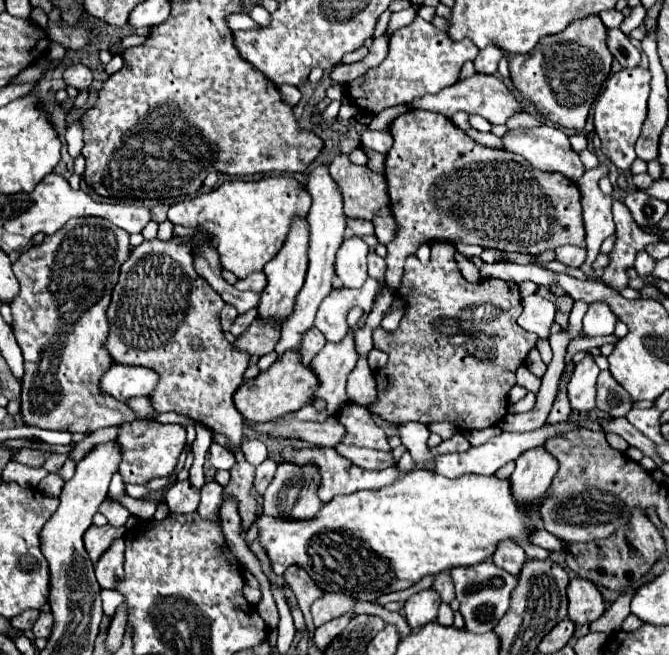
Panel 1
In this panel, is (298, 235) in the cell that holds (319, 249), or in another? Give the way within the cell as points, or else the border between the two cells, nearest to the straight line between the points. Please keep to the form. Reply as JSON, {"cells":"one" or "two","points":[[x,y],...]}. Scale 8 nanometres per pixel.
{"cells":"two","points":[[284,321],[291,316],[292,309],[295,309],[296,295],[298,295],[300,289],[303,289],[308,270],[309,223],[307,218]]}

